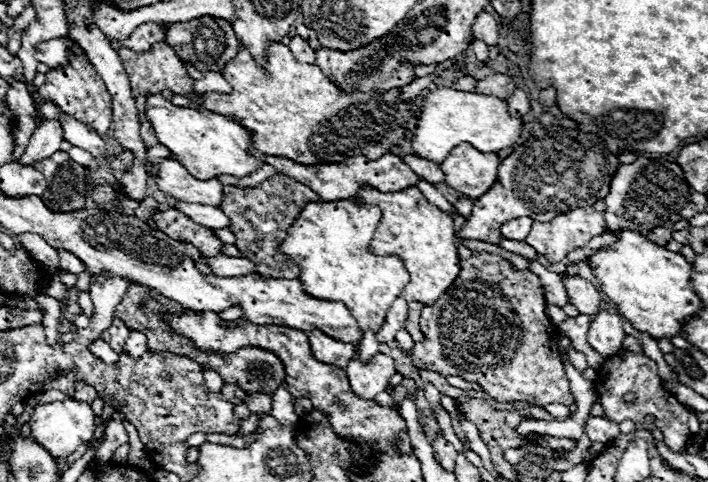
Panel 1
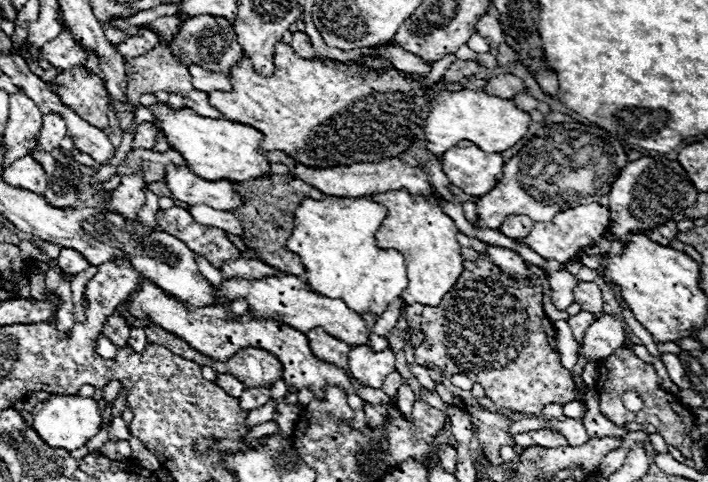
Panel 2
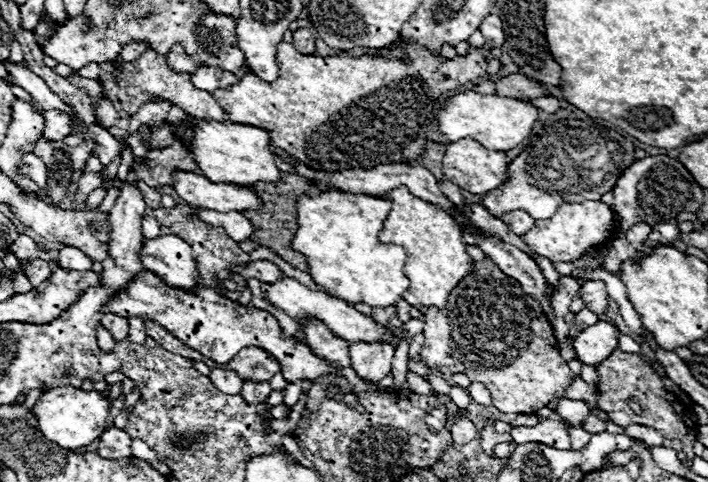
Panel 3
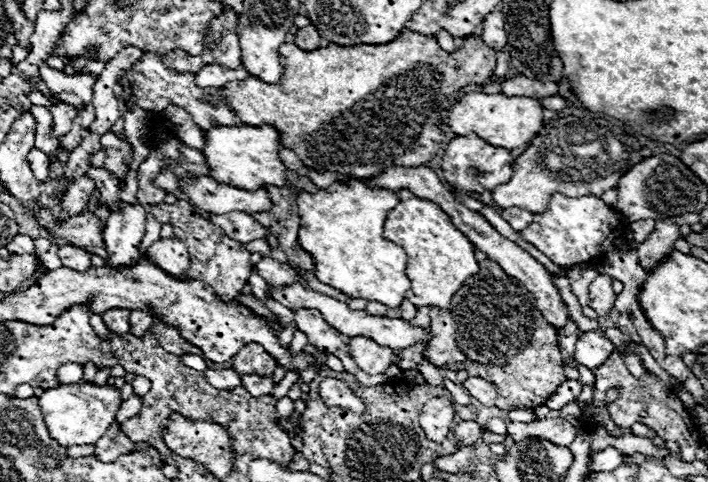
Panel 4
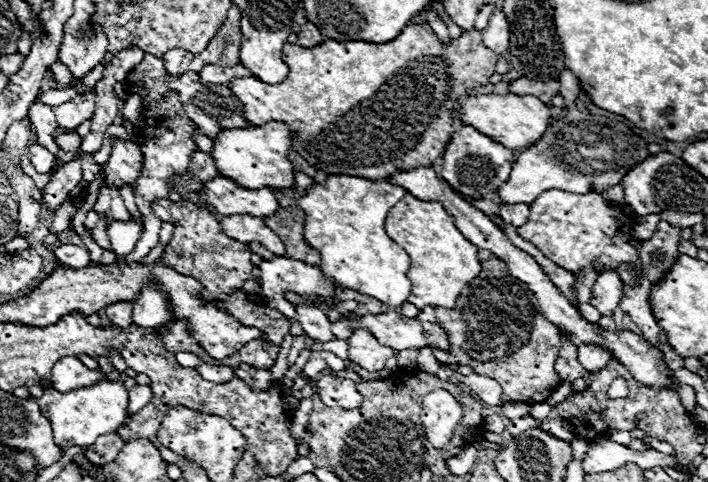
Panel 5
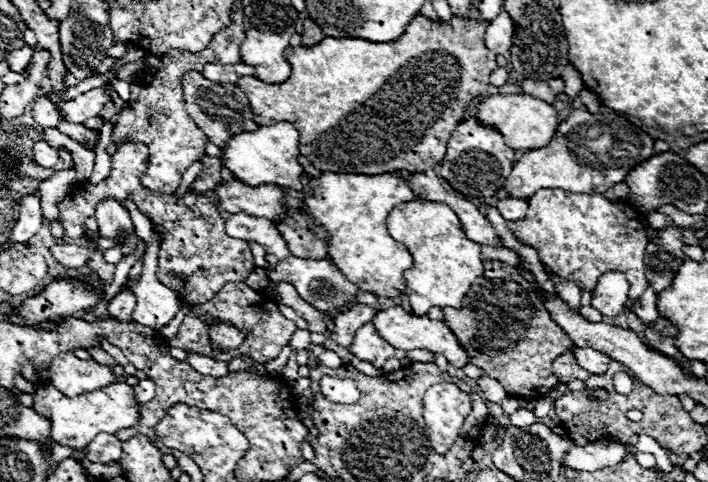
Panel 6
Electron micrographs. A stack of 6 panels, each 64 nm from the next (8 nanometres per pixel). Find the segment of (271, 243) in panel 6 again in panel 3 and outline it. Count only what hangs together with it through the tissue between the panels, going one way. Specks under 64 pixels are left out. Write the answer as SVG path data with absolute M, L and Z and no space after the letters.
M198 210L198 218L210 226L224 228L226 234L230 238L234 238L236 242L250 240L252 232L254 232L254 226L248 222L248 218L242 216L242 212L222 214L222 212L214 212L214 210Z

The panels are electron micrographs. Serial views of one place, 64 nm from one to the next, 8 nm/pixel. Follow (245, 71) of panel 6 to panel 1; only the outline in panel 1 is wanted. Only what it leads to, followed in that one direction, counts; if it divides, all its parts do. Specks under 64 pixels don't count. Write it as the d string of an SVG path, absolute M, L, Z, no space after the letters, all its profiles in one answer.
M186 66L188 74L194 78L194 90L198 94L208 94L208 92L220 92L220 94L230 94L230 84L222 74L210 74L210 72L200 72L194 70L194 66Z

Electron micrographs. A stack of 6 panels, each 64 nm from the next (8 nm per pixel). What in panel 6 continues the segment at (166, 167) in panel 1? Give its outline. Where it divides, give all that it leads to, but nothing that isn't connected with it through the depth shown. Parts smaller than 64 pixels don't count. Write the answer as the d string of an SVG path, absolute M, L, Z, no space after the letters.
M242 182L218 186L218 206L230 214L246 212L250 216L264 216L270 220L282 220L286 216L284 190L276 184L246 186Z

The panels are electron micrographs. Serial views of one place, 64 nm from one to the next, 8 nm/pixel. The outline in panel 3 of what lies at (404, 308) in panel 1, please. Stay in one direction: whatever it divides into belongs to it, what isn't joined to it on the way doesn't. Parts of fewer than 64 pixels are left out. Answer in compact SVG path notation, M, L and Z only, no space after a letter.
M390 306L390 308L372 308L372 318L376 318L378 324L388 324L394 314L396 314L394 306Z

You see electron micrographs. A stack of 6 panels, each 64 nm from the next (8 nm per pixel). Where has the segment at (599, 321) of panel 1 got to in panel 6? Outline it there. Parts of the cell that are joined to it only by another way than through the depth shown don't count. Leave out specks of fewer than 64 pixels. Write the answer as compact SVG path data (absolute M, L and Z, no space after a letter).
M574 348L574 358L580 368L584 368L588 374L604 374L608 368L610 358L606 358L602 352L594 348Z

